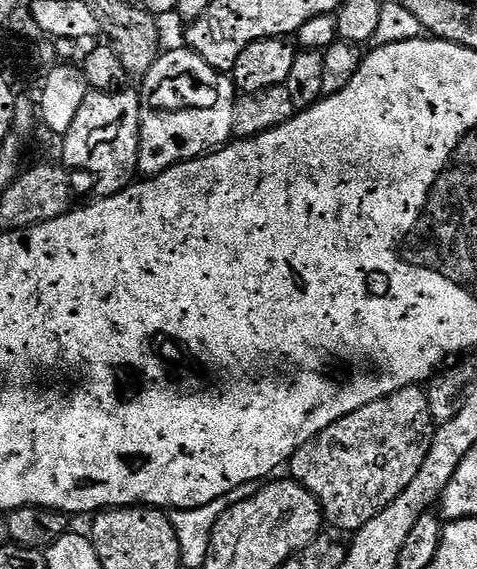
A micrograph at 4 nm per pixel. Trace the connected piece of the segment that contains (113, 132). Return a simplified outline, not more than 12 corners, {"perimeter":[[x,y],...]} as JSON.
{"perimeter":[[136,90],[94,91],[63,137],[66,168],[93,195],[138,174]]}

